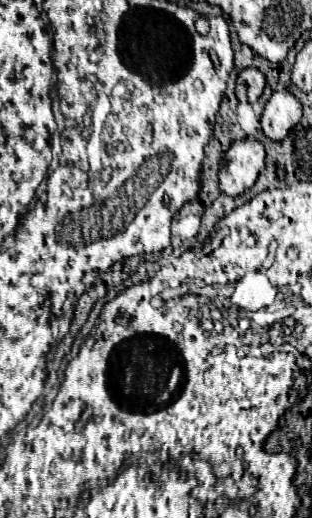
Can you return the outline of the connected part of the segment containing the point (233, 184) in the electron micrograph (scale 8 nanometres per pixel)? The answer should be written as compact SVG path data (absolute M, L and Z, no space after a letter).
M255 138L231 142L219 168L219 190L239 196L249 190L265 166L265 148Z

